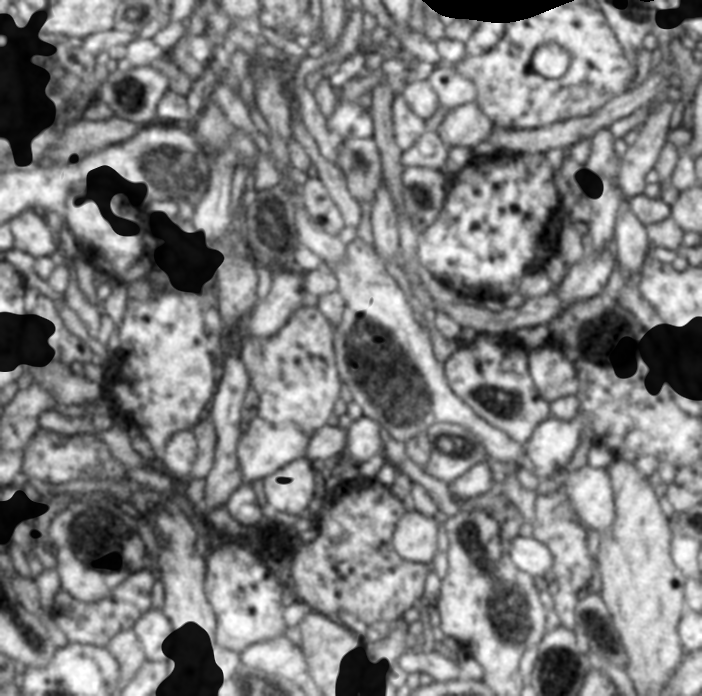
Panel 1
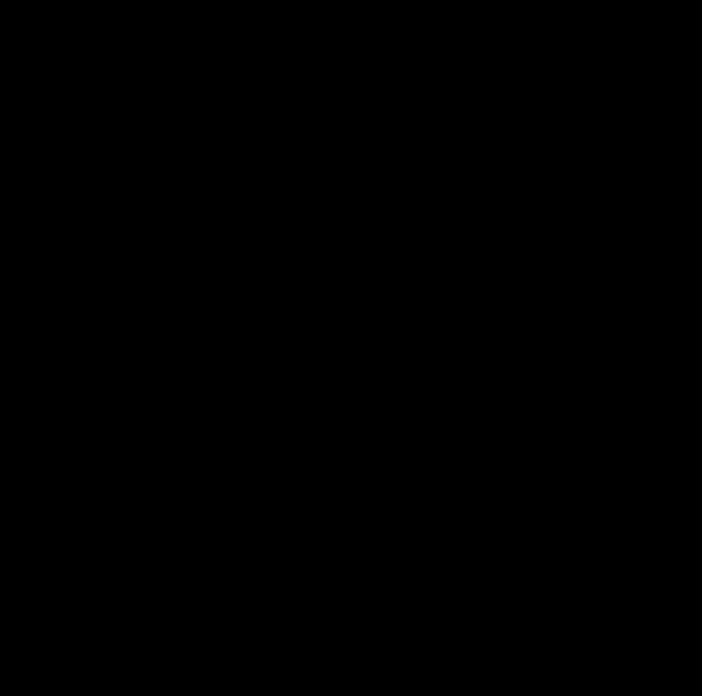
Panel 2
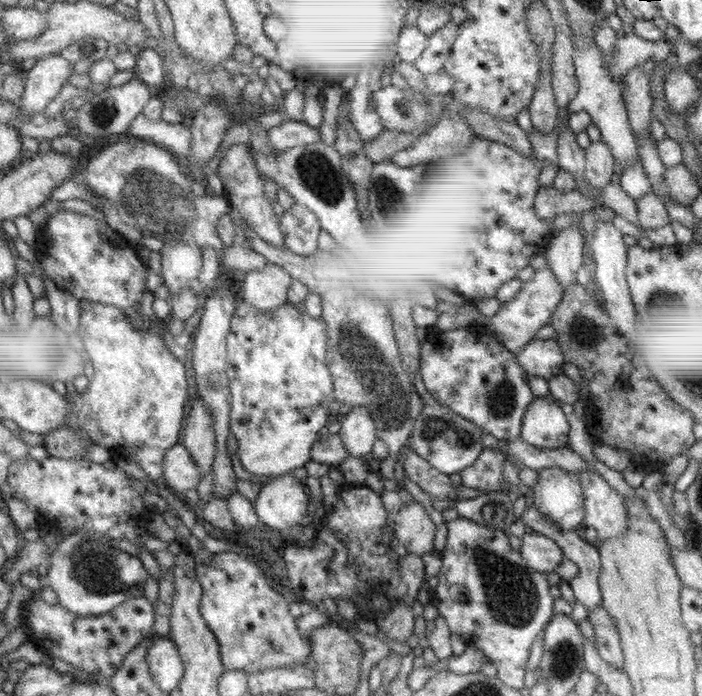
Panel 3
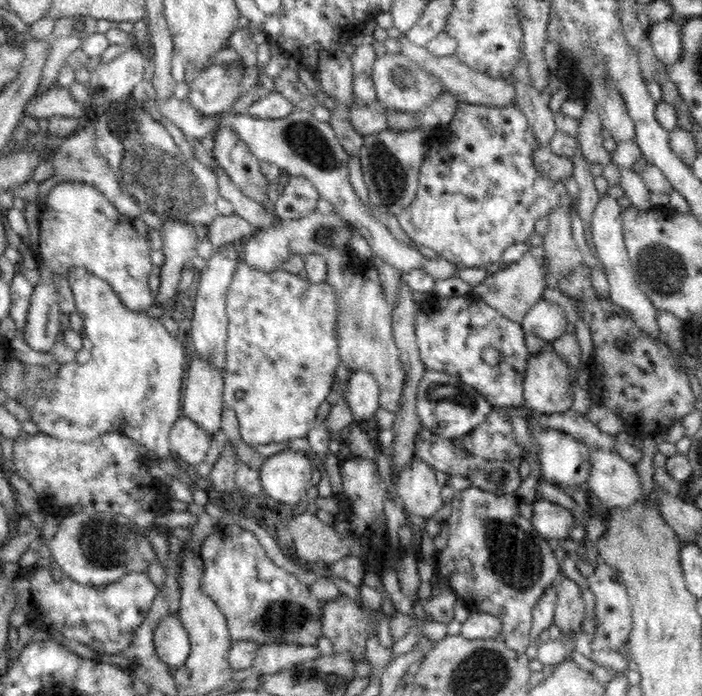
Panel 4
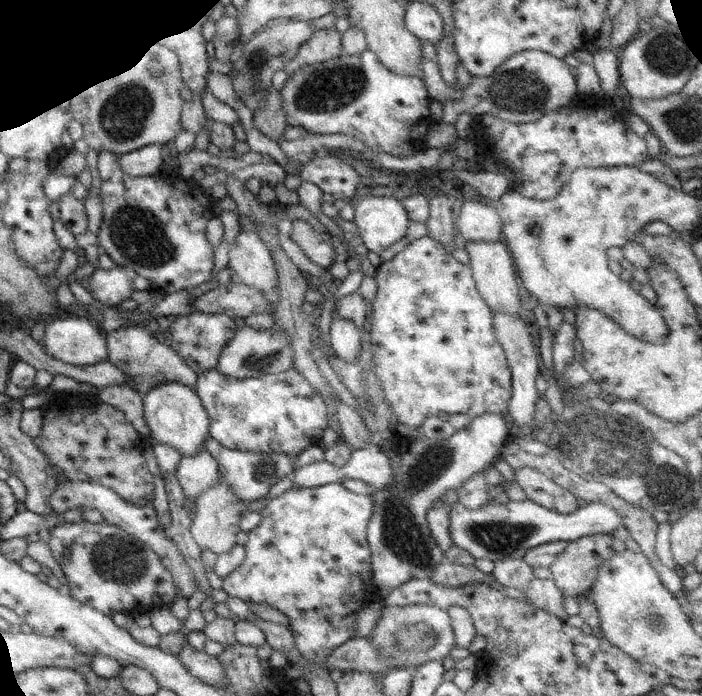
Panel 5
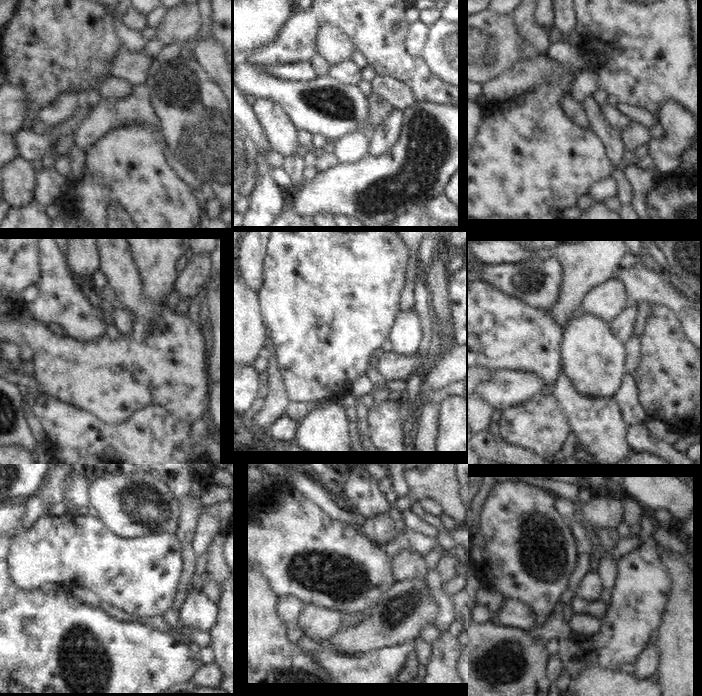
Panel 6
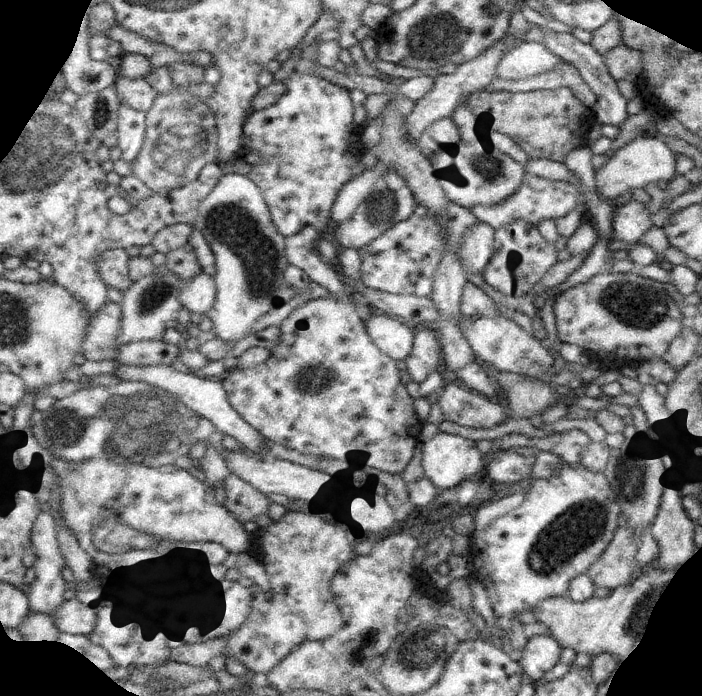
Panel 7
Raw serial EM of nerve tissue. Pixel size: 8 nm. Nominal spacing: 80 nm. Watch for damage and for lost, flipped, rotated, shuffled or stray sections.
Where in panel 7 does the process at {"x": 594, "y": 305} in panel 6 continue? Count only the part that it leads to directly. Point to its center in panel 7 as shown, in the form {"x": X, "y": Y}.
{"x": 442, "y": 134}

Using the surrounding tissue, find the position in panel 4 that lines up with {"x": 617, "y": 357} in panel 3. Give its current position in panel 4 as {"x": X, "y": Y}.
{"x": 616, "y": 320}

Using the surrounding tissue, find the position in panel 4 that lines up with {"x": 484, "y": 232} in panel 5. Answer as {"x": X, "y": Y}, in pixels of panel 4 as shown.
{"x": 196, "y": 429}

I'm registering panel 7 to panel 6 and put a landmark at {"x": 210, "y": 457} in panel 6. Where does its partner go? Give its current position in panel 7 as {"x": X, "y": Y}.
{"x": 401, "y": 554}

